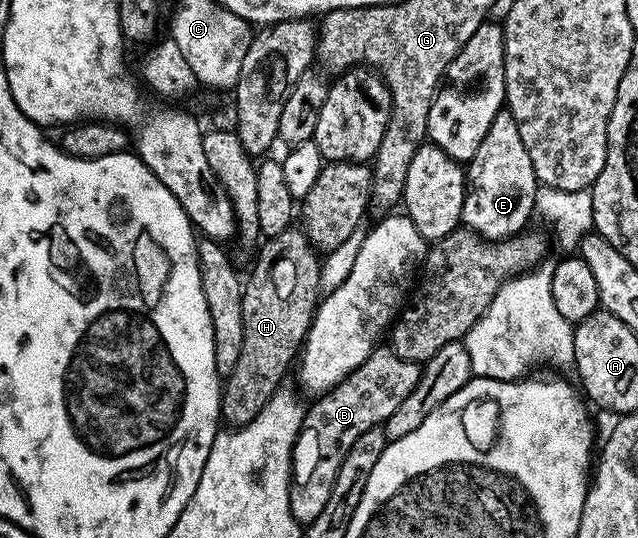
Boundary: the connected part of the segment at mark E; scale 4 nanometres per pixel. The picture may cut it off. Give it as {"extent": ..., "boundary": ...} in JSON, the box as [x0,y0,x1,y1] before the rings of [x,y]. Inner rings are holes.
{"extent":[461,109,538,241],"boundary":[[[503,109],[491,121],[487,137],[479,141],[475,157],[471,157],[465,173],[465,196],[461,223],[486,241],[509,239],[526,230],[529,218],[535,215],[535,197],[538,189],[537,174],[527,157],[519,125],[508,109]]]}

